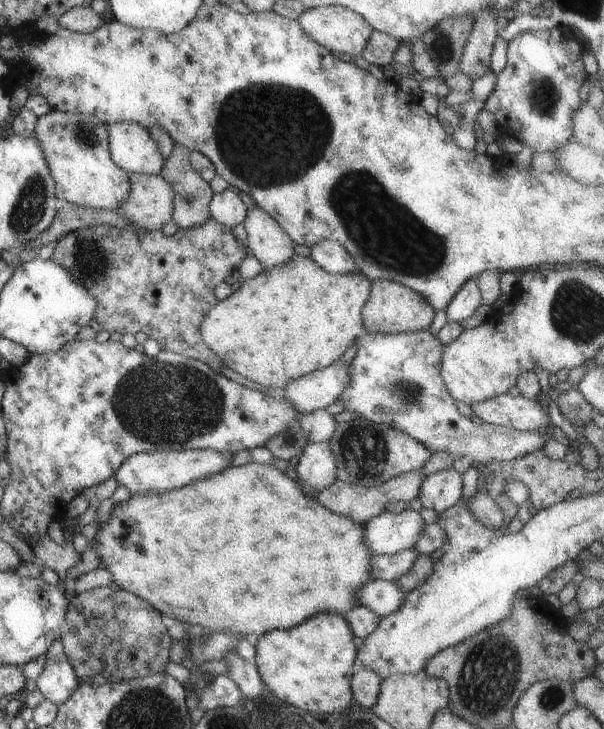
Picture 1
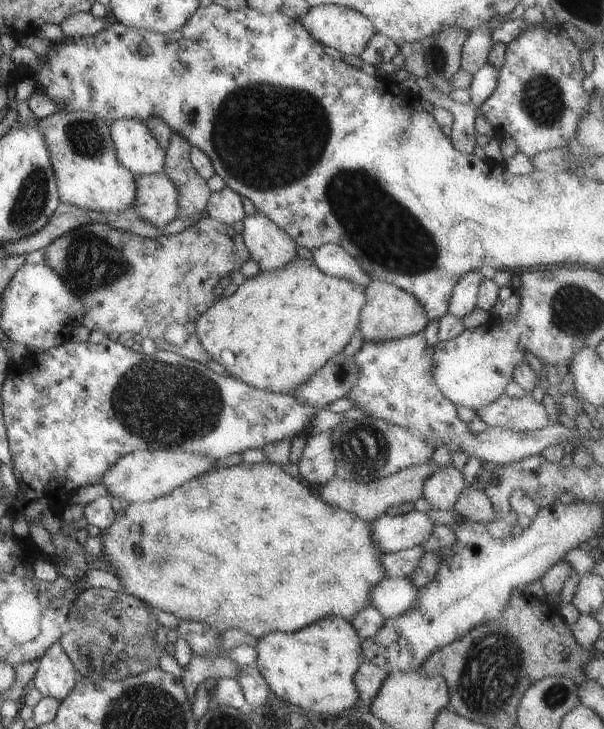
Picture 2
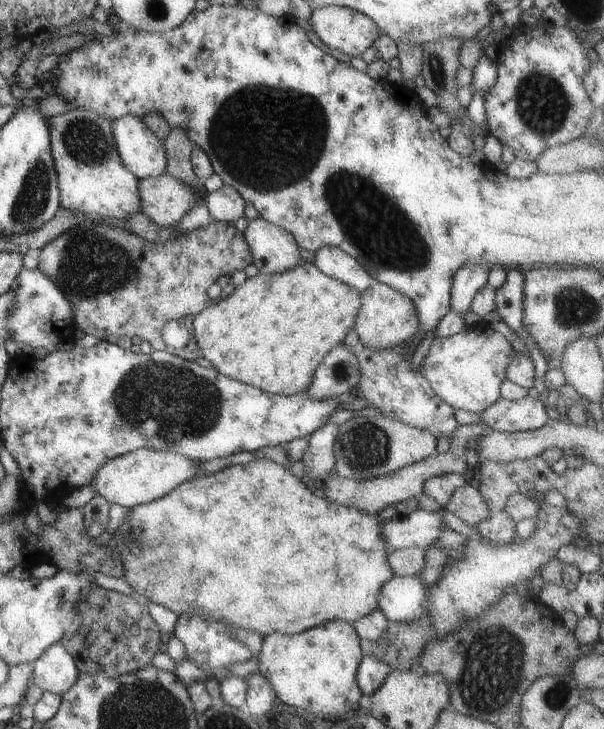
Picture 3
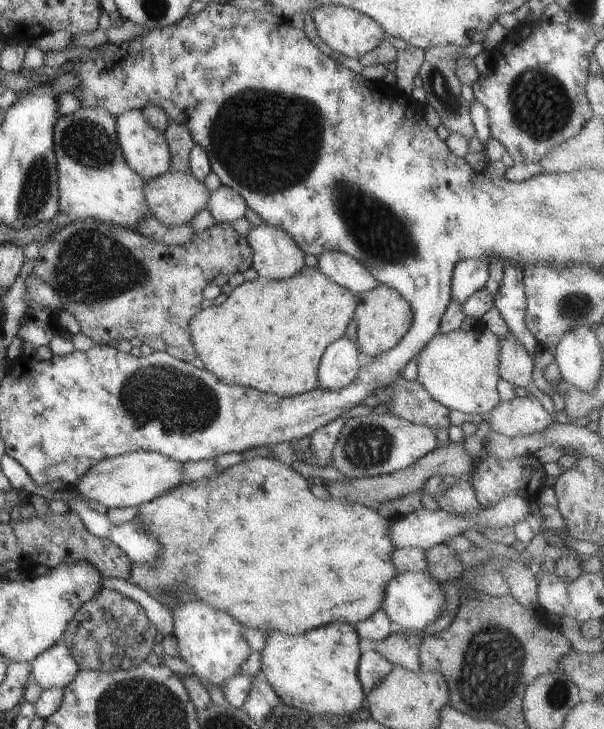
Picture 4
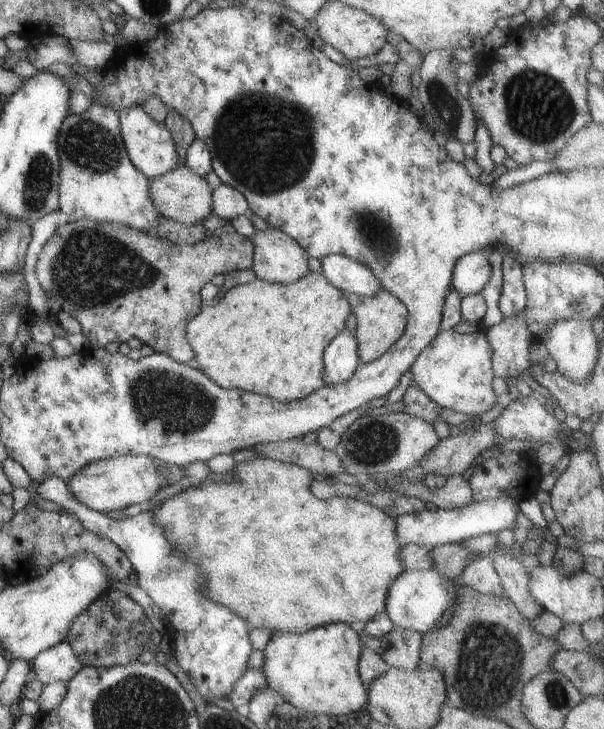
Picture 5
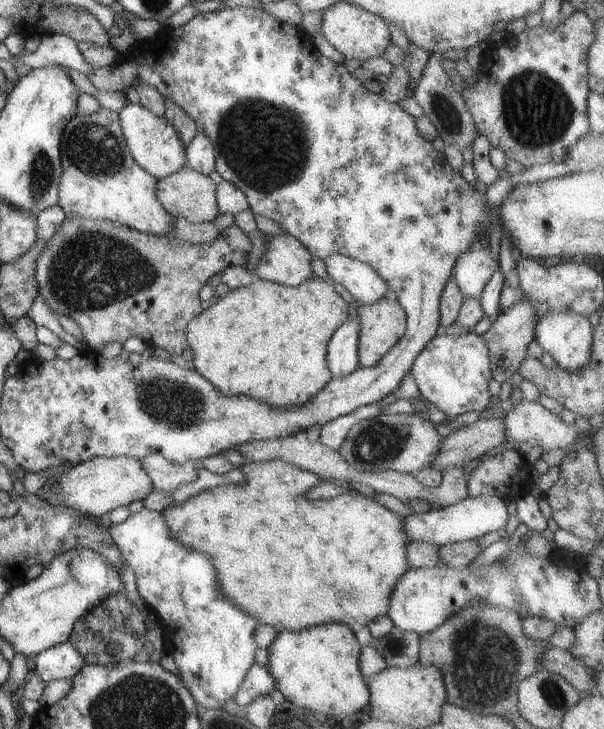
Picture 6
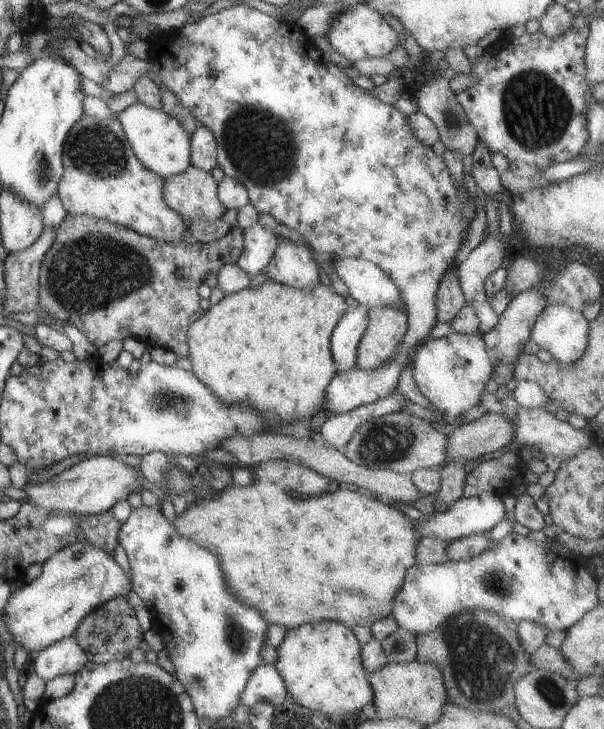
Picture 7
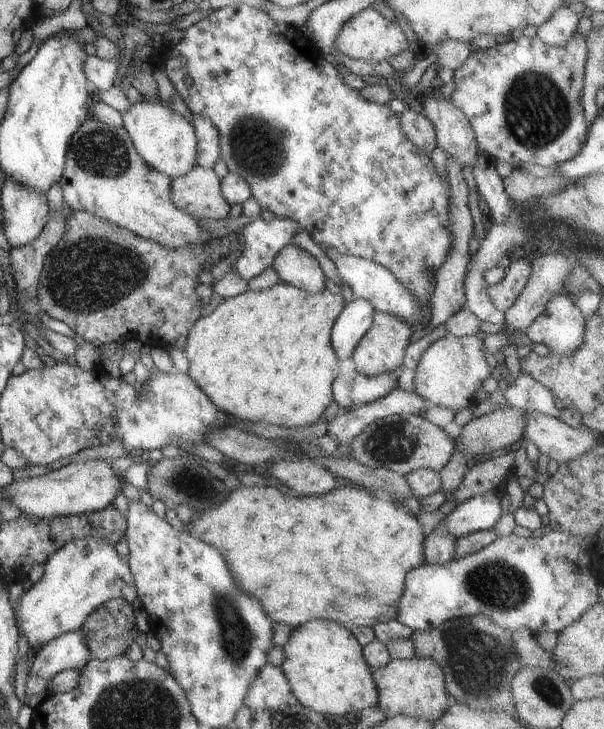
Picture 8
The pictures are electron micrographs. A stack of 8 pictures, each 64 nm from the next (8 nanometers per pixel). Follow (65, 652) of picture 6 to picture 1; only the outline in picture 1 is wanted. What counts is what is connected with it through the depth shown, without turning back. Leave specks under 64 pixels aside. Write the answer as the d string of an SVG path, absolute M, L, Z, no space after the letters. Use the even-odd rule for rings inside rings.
M60 637L51 643L44 655L46 661L35 680L36 689L49 702L60 705L71 696L81 680L76 677L73 667L68 663Z

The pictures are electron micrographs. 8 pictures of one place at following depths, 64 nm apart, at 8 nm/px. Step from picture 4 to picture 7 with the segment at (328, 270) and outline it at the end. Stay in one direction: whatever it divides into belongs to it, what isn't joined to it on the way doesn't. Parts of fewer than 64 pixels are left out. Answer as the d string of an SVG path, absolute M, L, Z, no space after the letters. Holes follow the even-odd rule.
M334 256L330 262L335 274L347 286L349 296L358 304L367 308L395 306L405 311L397 286L377 264L359 258Z

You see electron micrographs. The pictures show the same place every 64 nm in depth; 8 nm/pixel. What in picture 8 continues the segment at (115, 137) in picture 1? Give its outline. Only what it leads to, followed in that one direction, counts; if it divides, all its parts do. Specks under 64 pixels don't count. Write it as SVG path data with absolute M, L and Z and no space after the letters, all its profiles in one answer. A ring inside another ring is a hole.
M142 100L121 114L122 127L127 131L136 153L152 168L170 179L185 174L195 166L194 125L175 114L159 101Z

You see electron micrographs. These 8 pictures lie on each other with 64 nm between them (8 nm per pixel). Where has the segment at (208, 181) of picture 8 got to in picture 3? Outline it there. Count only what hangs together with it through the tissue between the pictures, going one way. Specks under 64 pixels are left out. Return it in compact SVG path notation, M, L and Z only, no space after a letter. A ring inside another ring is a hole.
M163 172L156 177L138 179L140 210L157 226L173 227L203 196L180 180Z

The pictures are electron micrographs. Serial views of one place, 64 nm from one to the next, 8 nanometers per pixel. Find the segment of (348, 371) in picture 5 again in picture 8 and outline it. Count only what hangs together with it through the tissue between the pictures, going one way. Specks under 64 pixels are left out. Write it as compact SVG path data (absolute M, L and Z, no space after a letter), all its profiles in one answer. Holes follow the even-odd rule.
M361 297L344 304L330 330L330 341L338 360L351 358L353 349L372 321L373 311L368 300Z

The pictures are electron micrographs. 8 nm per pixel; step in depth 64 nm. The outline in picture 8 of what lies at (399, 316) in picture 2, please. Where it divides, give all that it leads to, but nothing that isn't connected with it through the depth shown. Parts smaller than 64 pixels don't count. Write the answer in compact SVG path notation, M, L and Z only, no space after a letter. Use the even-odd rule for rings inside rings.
M373 311L372 321L368 329L359 339L351 355L355 371L370 377L376 374L388 373L389 371L398 371L411 334L412 328L410 324L407 324L403 319L386 312Z

